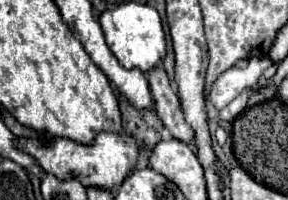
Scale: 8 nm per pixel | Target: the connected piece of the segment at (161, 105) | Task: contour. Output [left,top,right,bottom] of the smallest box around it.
[146,65,194,145]

